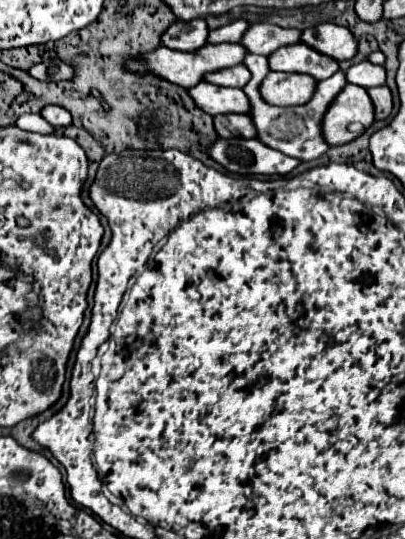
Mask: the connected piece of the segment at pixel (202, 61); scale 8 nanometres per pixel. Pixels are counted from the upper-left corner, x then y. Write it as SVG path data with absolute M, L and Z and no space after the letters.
M222 42L222 44L206 44L204 48L200 50L194 50L194 52L180 52L180 50L170 50L166 46L160 46L158 50L142 56L142 60L130 60L128 62L128 68L130 70L140 70L140 72L154 72L158 74L160 78L164 80L170 80L178 86L184 86L184 88L192 88L196 86L204 74L208 72L214 72L214 70L222 70L222 68L230 68L230 66L236 66L236 64L242 64L244 58L246 58L248 50L240 44L240 42Z

